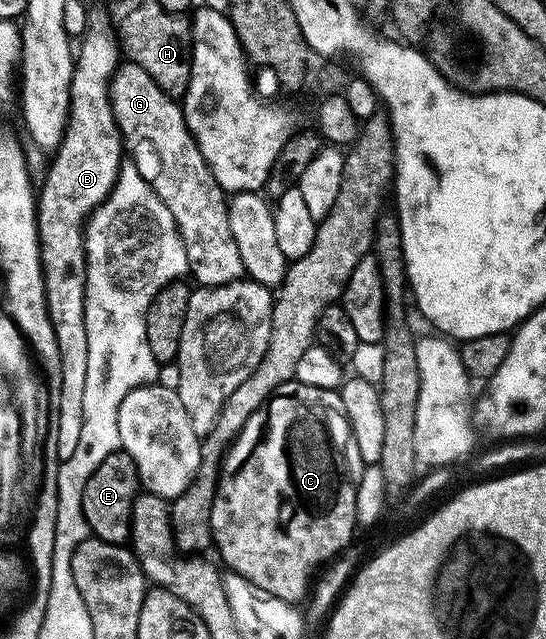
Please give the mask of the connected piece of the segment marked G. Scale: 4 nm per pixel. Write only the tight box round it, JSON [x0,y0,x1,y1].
[109,62,245,288]

